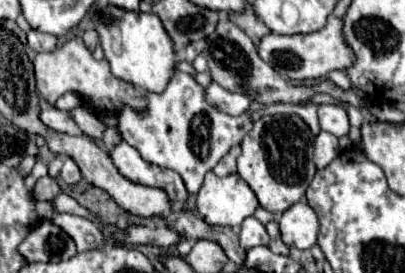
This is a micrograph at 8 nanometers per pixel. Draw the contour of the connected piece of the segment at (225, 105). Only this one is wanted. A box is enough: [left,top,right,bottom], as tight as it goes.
[207,81,251,115]

